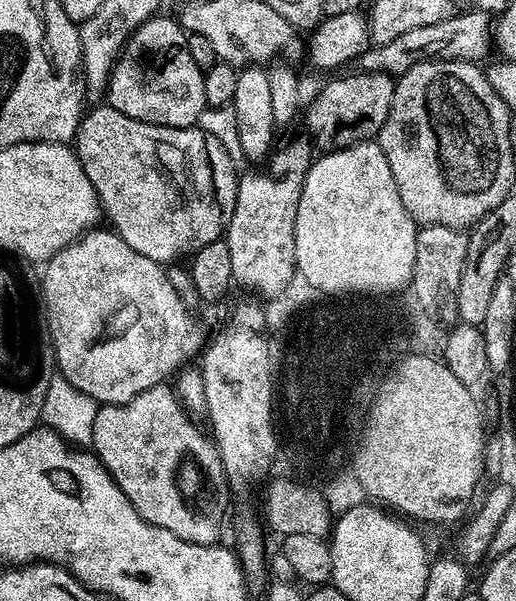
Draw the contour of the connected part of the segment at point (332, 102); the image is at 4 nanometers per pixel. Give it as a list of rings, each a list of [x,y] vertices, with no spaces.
[[[357,71],[355,75],[340,76],[330,81],[308,108],[307,135],[321,153],[337,152],[339,148],[375,141],[386,122],[386,114],[390,114],[396,80],[386,72]]]

